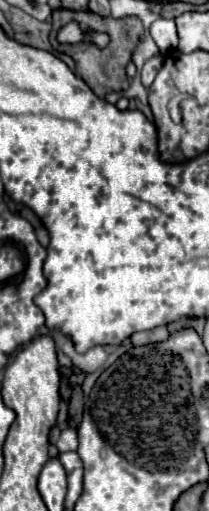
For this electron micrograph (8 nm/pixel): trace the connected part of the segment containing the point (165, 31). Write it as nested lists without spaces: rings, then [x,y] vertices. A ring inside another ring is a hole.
[[[158,18],[150,26],[149,33],[162,55],[168,55],[170,51],[174,51],[178,47],[178,35],[176,35],[174,19]]]

